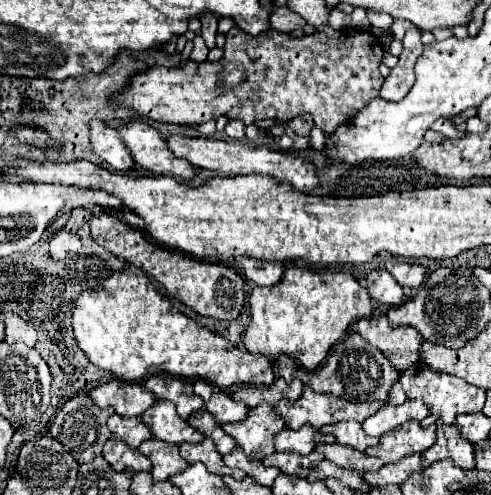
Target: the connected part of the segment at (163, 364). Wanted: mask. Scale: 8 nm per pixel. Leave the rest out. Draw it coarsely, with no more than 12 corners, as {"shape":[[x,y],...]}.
{"shape":[[135,266],[85,290],[71,322],[95,366],[137,382],[269,386],[243,352],[175,310]]}

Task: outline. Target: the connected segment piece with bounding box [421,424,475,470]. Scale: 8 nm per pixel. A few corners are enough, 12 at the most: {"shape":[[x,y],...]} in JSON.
{"shape":[[437,426],[437,440],[421,458],[475,468],[471,442],[457,426]]}

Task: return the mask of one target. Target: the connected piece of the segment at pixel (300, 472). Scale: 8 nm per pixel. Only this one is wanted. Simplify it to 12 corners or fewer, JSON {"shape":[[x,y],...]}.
{"shape":[[275,452],[263,466],[275,466],[283,474],[305,478],[323,456]]}

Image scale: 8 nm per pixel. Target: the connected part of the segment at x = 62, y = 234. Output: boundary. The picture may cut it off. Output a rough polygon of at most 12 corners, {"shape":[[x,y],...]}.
{"shape":[[59,230],[49,242],[54,260],[78,254],[81,240]]}

